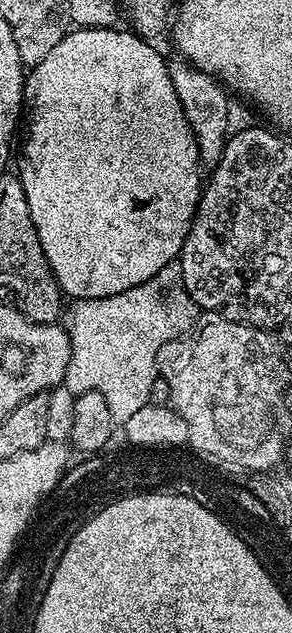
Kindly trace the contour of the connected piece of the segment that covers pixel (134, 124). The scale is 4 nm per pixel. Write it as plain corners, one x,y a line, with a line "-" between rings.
82,27
70,30
59,41
59,45
55,45
55,49
51,49
51,53
43,57
43,61
31,68
25,80
23,99
27,104
29,132
25,135
25,148
21,151
19,178
23,185
23,193
27,193
27,205
31,205
31,221
35,221
43,253
62,292
66,296
71,295
69,297
74,300
107,298
113,294
121,294
133,286
147,282
168,263
176,260
197,215
197,206
203,190
203,164
197,152
197,142
183,113
183,105
179,105
166,56
161,56
152,42
141,39
132,30
121,30
111,27

